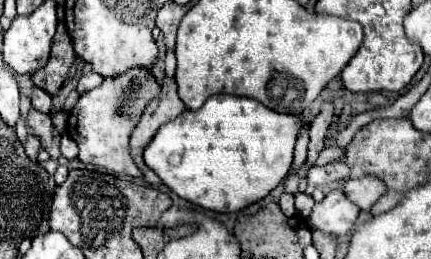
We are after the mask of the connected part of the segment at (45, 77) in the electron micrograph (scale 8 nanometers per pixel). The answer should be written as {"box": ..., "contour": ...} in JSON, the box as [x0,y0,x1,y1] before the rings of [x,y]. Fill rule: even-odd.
{"box":[33,22,77,96],"contour":[[[59,22],[57,24],[57,32],[53,36],[49,62],[33,74],[35,86],[43,88],[51,96],[57,96],[61,86],[63,86],[63,82],[65,82],[65,78],[67,78],[67,72],[69,72],[71,64],[75,62],[75,58],[77,56],[75,56],[75,50],[73,50],[71,36],[69,36],[65,24]]]}

